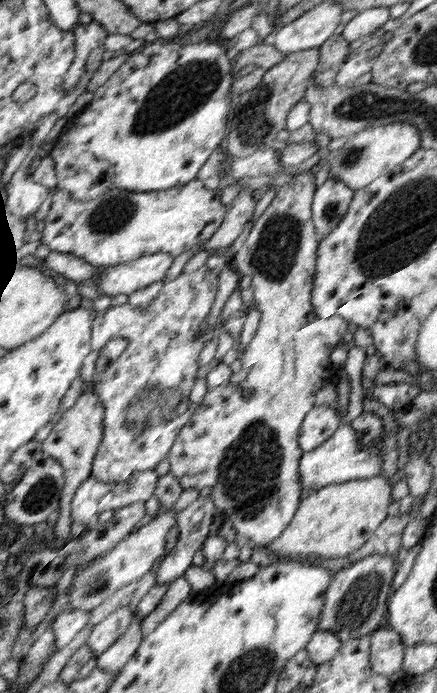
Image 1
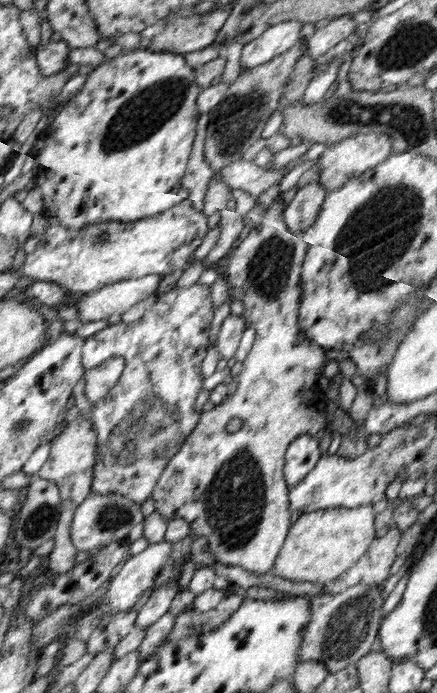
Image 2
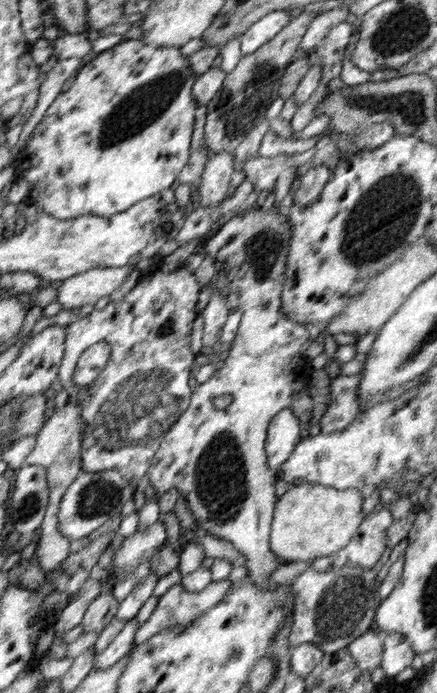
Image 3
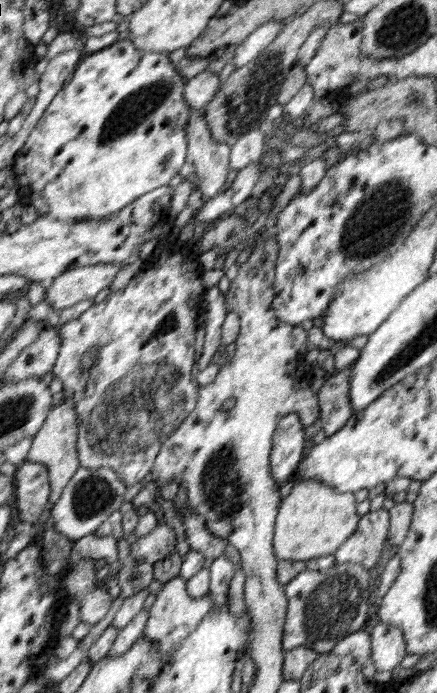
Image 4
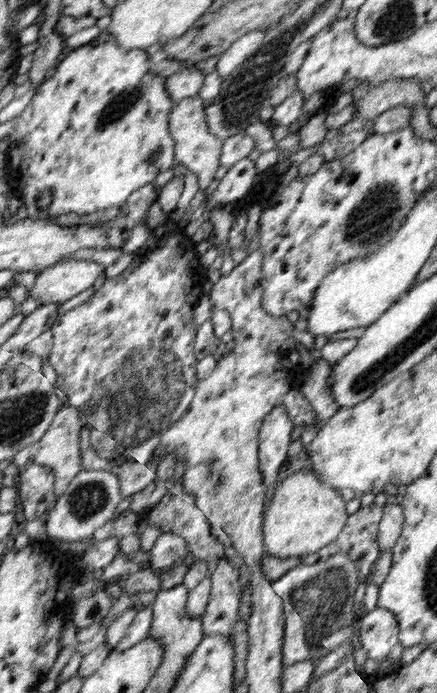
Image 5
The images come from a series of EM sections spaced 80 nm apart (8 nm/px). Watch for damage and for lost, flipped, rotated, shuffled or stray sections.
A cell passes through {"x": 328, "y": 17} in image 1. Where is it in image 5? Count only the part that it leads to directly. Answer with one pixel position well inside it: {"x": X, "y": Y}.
{"x": 245, "y": 47}

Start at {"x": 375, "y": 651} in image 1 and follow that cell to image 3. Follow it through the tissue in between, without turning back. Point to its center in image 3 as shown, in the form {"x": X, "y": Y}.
{"x": 368, "y": 649}

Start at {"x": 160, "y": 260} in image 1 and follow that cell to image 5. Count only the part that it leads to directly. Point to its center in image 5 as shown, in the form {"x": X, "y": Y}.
{"x": 63, "y": 281}

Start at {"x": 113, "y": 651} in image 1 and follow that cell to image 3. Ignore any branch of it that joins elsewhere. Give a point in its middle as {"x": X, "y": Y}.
{"x": 129, "y": 636}

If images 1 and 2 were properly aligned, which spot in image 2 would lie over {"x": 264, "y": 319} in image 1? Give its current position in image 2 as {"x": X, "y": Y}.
{"x": 258, "y": 337}

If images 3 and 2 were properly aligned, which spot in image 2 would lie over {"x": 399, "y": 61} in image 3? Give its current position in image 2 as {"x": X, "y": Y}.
{"x": 401, "y": 73}

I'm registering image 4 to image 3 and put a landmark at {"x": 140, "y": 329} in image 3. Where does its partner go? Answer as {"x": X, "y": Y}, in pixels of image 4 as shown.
{"x": 142, "y": 325}

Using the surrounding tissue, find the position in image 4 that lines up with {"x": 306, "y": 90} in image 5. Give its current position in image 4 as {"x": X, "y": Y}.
{"x": 311, "y": 91}

